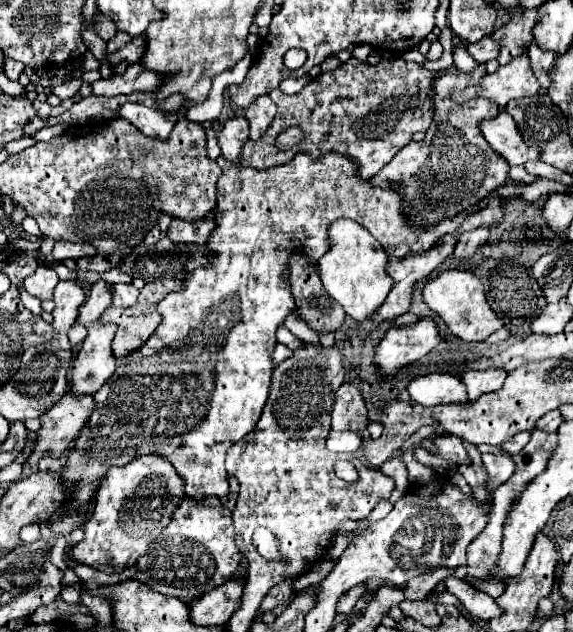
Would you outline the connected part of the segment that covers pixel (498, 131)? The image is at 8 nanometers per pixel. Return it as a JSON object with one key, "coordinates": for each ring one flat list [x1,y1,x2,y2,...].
{"coordinates":[[500,112,496,118,482,120,480,132,484,134,492,150,498,152,510,166,526,164,528,160,538,160,538,148,530,148,524,144,508,112]]}

